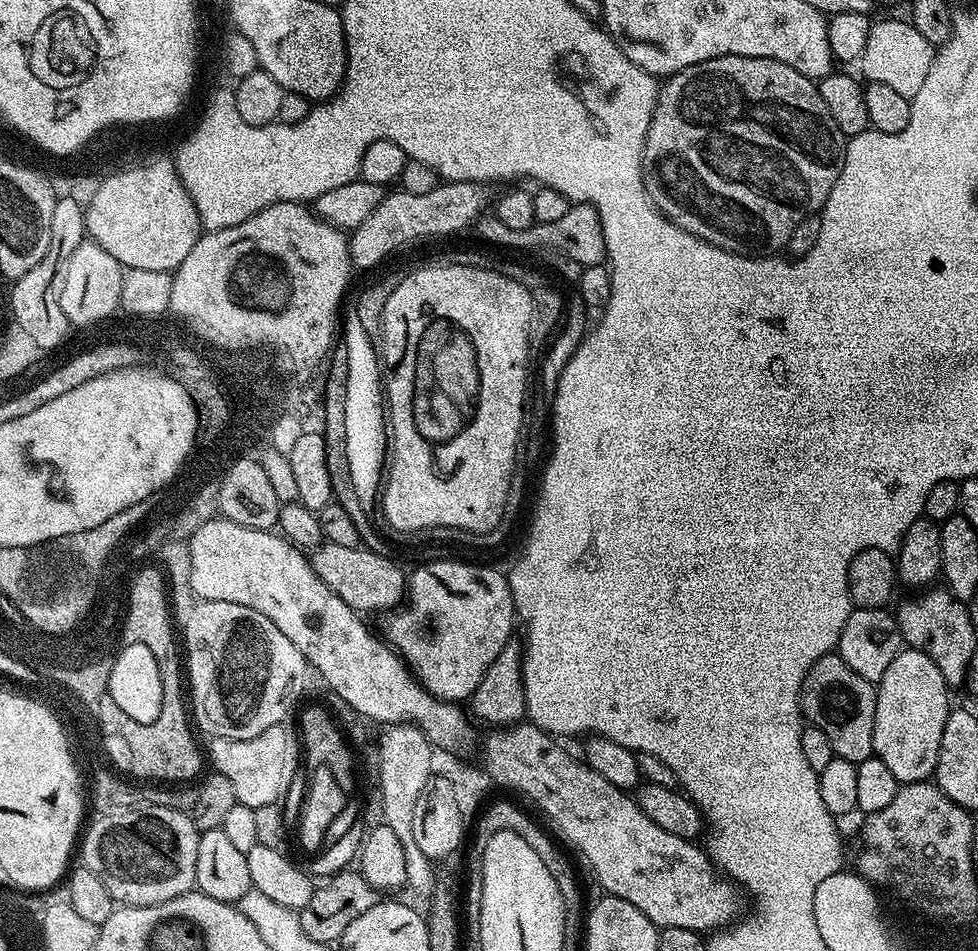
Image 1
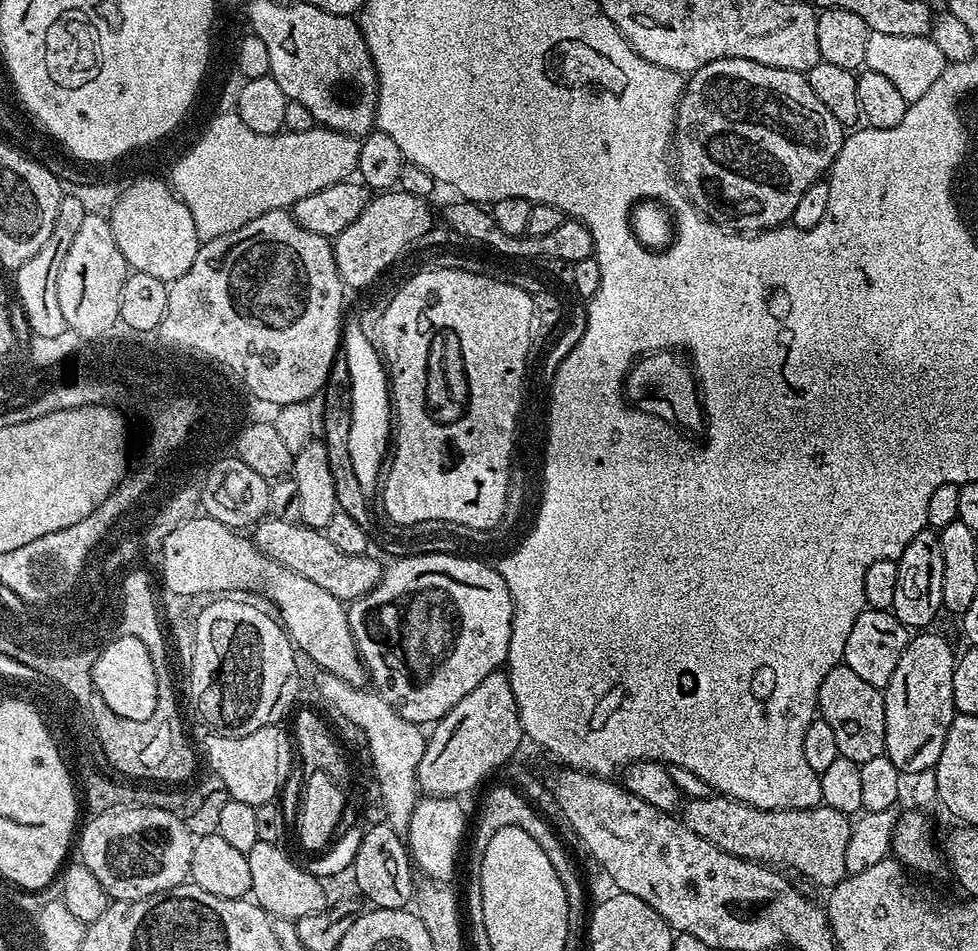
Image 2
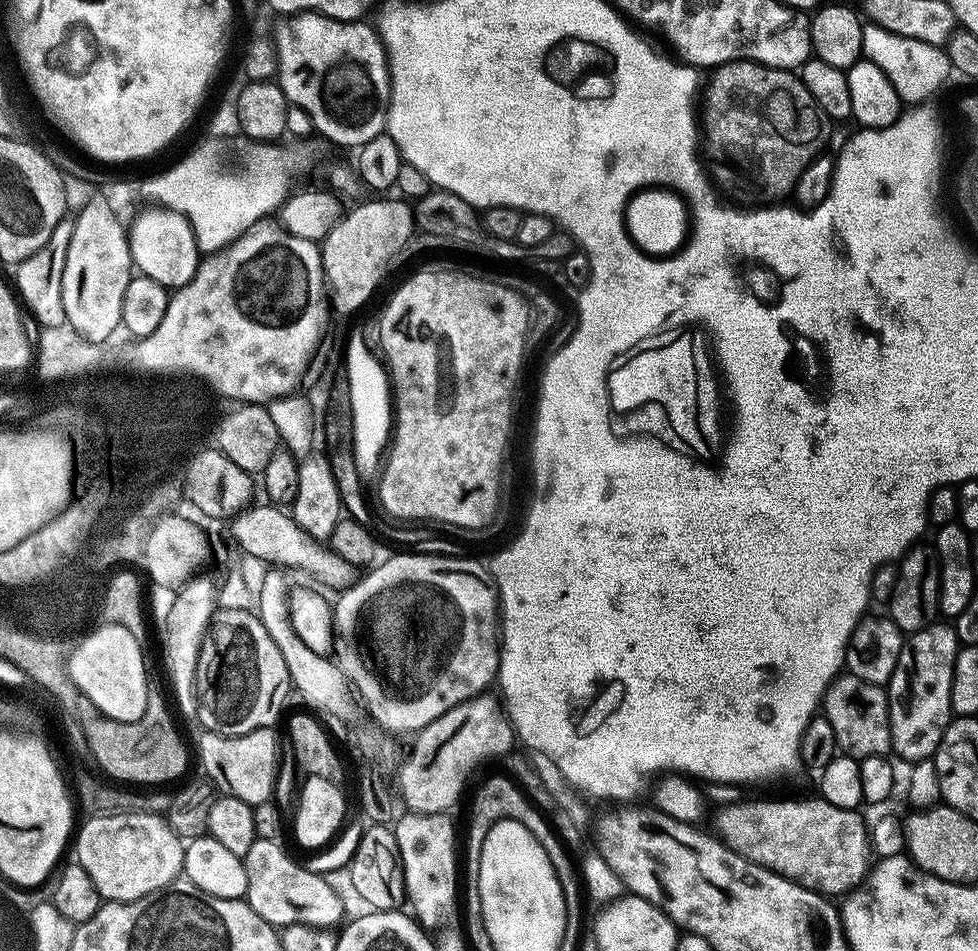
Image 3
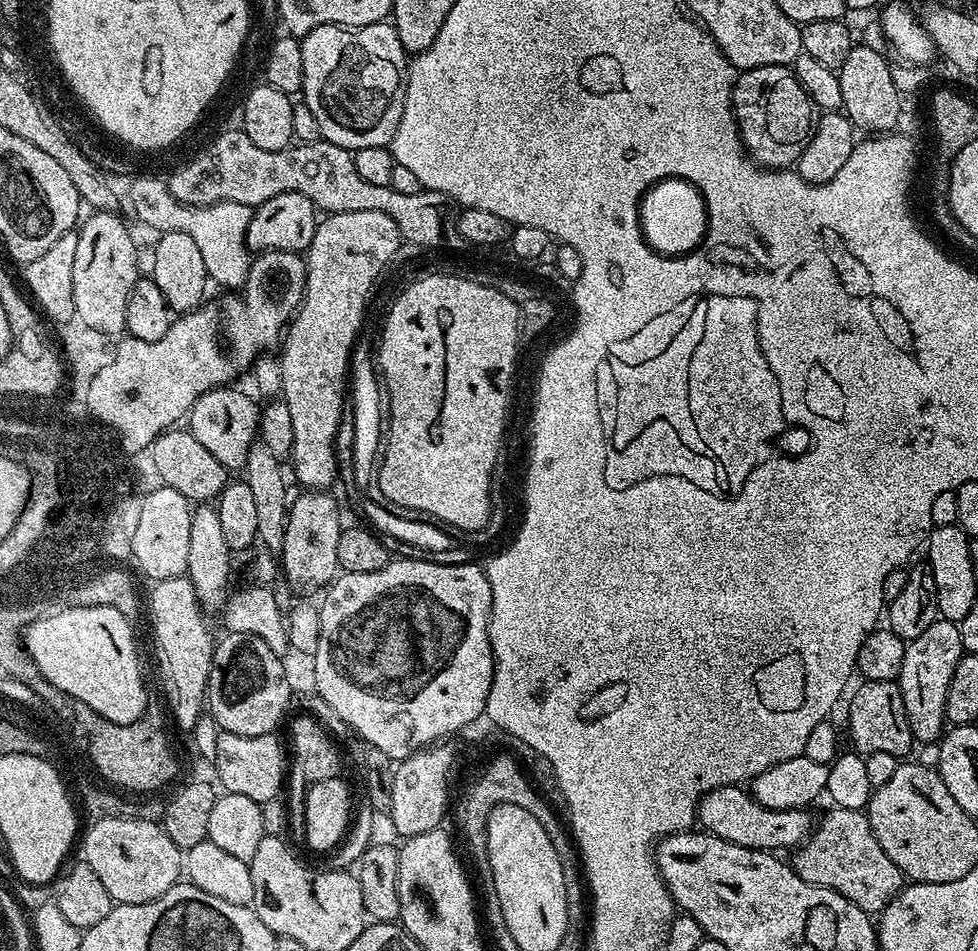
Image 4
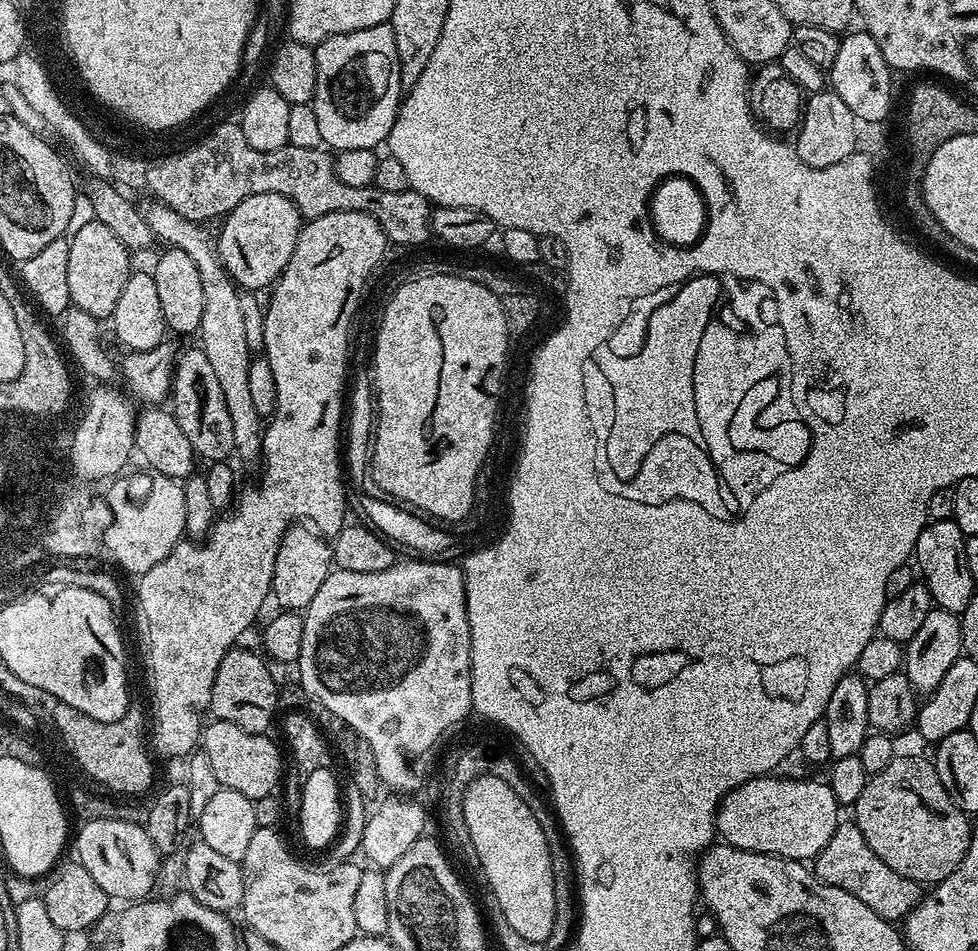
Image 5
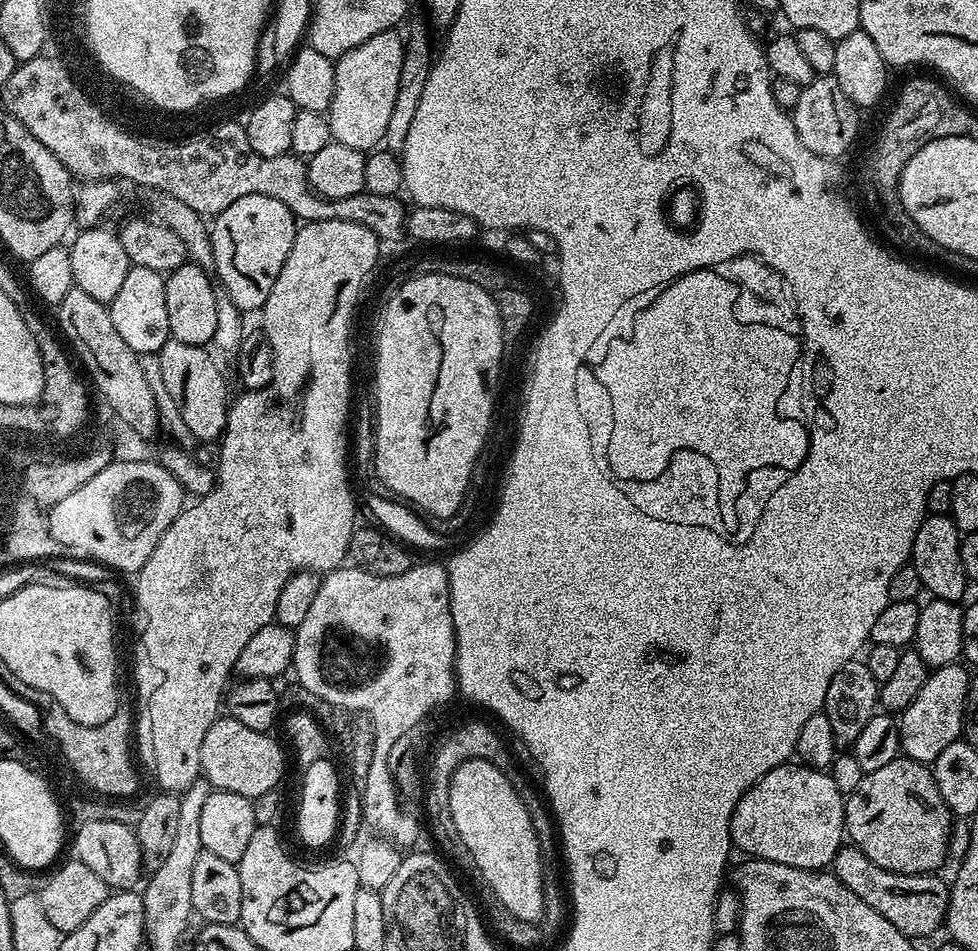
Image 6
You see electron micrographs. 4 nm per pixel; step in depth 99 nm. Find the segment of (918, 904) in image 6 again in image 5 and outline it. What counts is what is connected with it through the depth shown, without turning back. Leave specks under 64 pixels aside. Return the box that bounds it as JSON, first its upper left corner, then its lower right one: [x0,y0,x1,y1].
[814,822,922,922]

